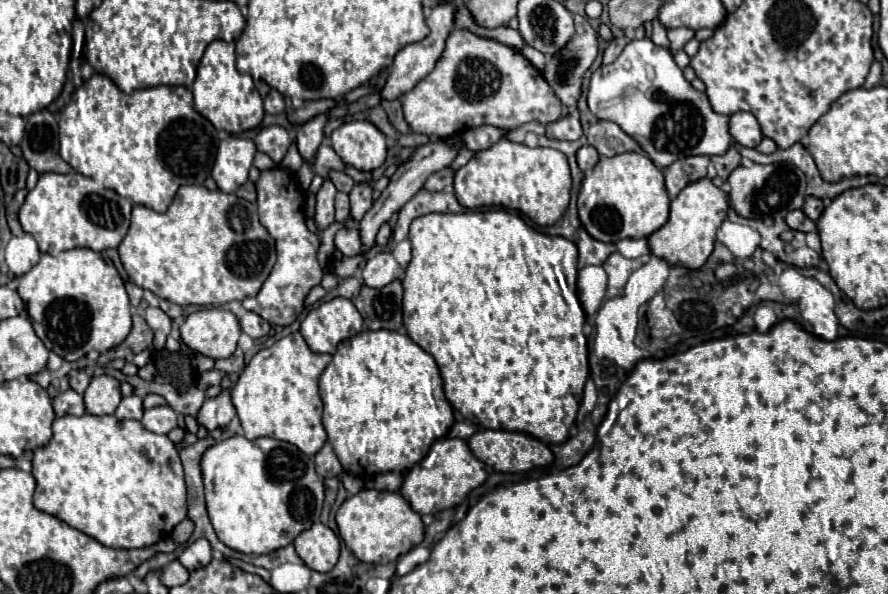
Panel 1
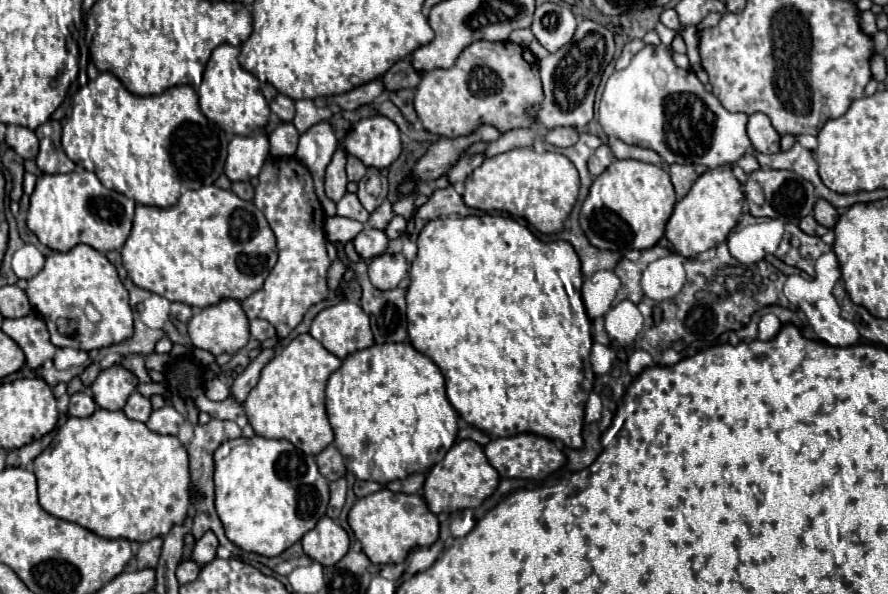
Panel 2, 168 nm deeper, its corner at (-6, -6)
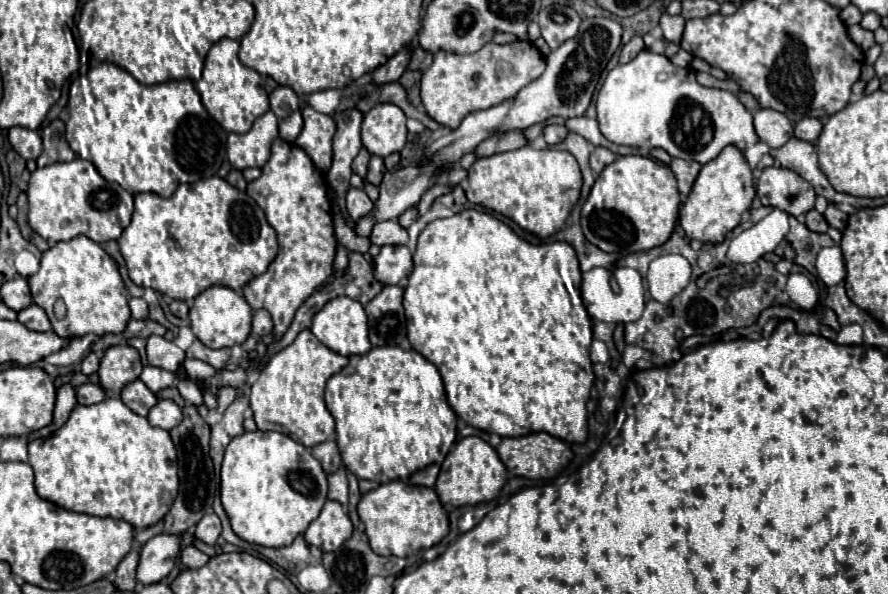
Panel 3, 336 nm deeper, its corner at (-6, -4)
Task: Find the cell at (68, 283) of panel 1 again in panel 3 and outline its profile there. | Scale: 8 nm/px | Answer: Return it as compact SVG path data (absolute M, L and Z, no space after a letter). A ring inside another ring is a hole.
M85 235L47 249L41 257L41 269L29 277L29 287L33 303L47 311L53 331L63 339L83 337L87 333L99 337L107 333L123 333L131 319L129 293L115 261L101 249L99 243ZM57 299L63 299L67 305L67 317L63 321L53 317L53 305Z

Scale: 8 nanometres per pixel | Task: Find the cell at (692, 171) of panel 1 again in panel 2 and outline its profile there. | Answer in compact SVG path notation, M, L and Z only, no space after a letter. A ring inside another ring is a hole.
M673 163L671 169L669 169L669 175L671 175L671 181L675 185L675 193L677 193L677 199L681 201L691 185L697 181L699 175L703 175L707 171L705 165L679 165L679 163Z

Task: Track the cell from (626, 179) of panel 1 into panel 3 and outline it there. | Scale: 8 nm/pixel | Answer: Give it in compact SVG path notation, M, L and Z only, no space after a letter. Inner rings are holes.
M639 155L617 157L595 179L595 185L581 209L583 235L607 253L647 251L669 239L677 221L679 203L677 181L667 165Z

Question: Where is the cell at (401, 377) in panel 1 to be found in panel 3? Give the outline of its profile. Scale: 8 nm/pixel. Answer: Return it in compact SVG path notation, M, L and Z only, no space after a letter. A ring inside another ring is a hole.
M383 345L383 347L373 347L367 355L361 355L361 357L349 357L349 365L335 373L329 381L327 381L327 389L325 389L325 403L327 403L327 409L329 413L333 415L335 423L337 423L337 431L335 431L335 441L339 445L339 451L341 451L341 457L343 457L343 463L345 467L355 473L359 479L369 479L369 481L377 481L377 483L389 483L389 481L395 481L395 479L409 479L411 473L427 467L427 465L441 465L445 455L449 453L453 441L455 441L455 429L457 429L457 415L455 411L451 409L451 405L447 403L447 395L445 395L445 389L443 389L443 379L437 371L437 367L433 363L429 363L425 357L421 357L421 353L417 351L403 351L401 347L391 347L391 345Z

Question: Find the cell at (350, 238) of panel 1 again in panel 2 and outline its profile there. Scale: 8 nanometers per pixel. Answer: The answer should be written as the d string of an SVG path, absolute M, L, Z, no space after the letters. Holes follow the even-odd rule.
M365 227L357 237L355 237L355 249L357 253L363 257L363 259L371 259L375 255L381 255L387 251L387 245L389 245L389 239L385 235L385 231L379 231L379 229L371 229L371 227Z

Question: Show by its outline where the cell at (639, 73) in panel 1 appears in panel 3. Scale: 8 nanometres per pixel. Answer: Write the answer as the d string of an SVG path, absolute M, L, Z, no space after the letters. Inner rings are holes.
M643 49L633 61L625 65L617 65L609 71L599 95L597 95L597 121L601 133L617 143L629 147L661 147L671 157L697 161L701 165L715 159L727 145L735 145L737 149L747 149L759 141L753 129L753 113L739 101L737 95L719 89L707 89L697 83L693 69L683 69L671 63L665 55Z

